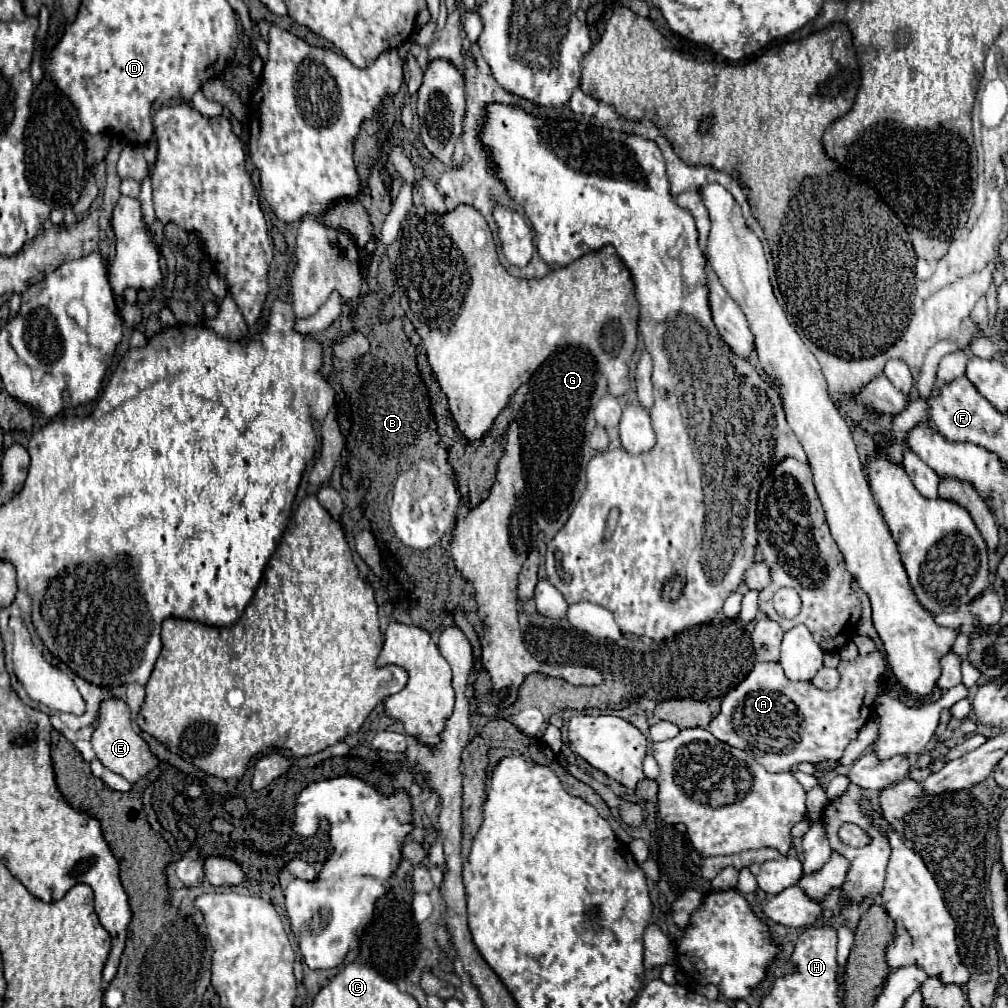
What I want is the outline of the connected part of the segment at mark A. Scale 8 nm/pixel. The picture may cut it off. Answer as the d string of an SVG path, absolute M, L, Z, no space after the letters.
M881 651L859 655L853 661L841 661L839 663L839 675L841 675L839 687L833 691L821 691L813 687L811 681L805 681L805 683L789 681L779 663L755 663L745 683L741 683L741 687L735 687L733 691L729 691L729 695L725 695L725 699L721 701L721 711L709 723L707 731L731 747L749 751L757 759L757 763L761 763L771 773L791 771L803 761L809 761L809 763L819 763L825 759L839 761L849 741L857 737L857 731L871 717L871 707L877 695L881 695L883 691L885 667L887 663Z

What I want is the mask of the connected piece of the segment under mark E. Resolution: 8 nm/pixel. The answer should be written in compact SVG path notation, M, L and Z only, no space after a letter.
M109 699L101 705L99 711L99 725L95 727L95 733L91 737L93 743L93 751L97 755L97 759L113 773L125 777L129 783L137 783L143 775L147 775L149 771L153 771L159 761L157 757L149 751L149 745L143 741L143 737L133 729L133 717L131 717L131 709L127 707L125 701L119 699Z

